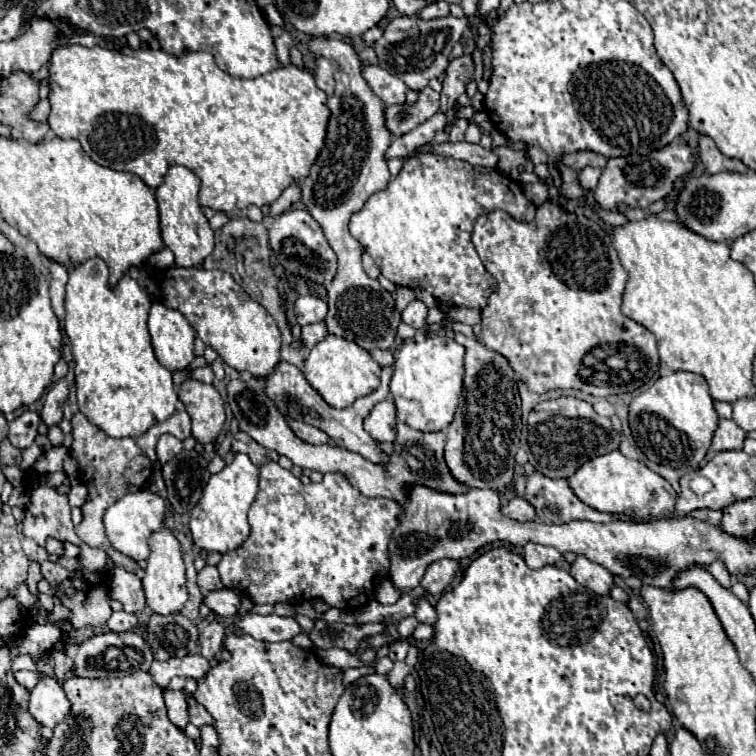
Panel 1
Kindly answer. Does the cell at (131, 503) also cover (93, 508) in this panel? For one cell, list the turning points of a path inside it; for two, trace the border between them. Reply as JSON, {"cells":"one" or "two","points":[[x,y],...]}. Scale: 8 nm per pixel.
{"cells":"two","points":[[138,563],[129,556],[118,552],[112,546],[106,534],[103,517],[105,511],[116,500],[130,492],[145,489]]}

